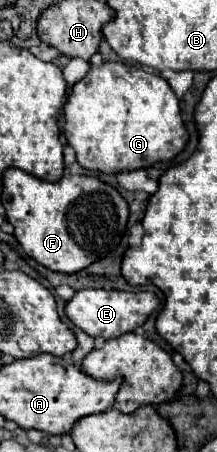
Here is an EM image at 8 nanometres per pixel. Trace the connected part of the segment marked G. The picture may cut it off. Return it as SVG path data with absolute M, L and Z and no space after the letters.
M125 62L91 66L87 76L73 86L63 116L63 132L77 154L77 162L87 170L107 174L171 160L189 140L181 120L179 98L169 82L157 72L147 72Z

